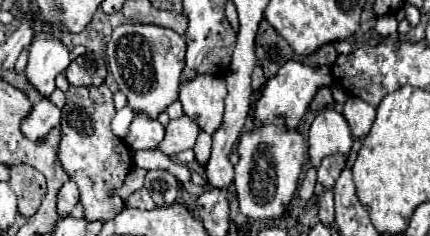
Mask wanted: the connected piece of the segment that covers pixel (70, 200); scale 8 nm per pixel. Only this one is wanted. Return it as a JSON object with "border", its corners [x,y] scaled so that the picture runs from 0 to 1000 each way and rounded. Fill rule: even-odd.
{"border":[[[153,767],[153,775],[144,784],[144,801],[135,809],[135,911],[140,911],[140,919],[163,911],[163,894],[167,894],[172,869],[181,860],[181,835],[186,835],[186,818],[181,818],[177,775],[172,775],[172,767]]]}

